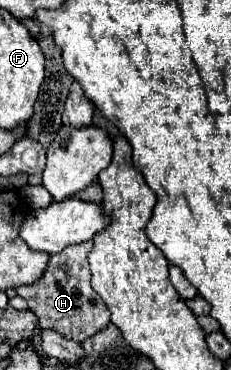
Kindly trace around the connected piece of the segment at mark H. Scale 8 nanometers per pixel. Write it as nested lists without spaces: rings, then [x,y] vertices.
[[[93,241],[65,247],[61,253],[51,257],[45,275],[37,283],[17,289],[17,293],[29,303],[29,309],[37,315],[41,329],[53,329],[65,339],[73,339],[77,343],[83,343],[109,325],[109,309],[105,309],[105,303],[91,287],[91,273],[87,263],[91,249]]]

